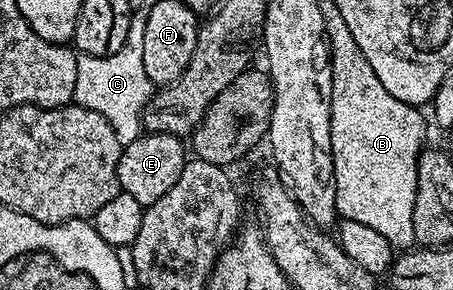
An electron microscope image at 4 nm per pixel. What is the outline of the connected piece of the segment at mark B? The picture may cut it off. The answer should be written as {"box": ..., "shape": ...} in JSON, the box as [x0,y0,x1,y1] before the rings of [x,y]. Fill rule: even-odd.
{"box":[330,27,424,250],"shape":[[[343,27],[341,34],[331,37],[331,47],[334,49],[334,67],[332,69],[332,121],[330,122],[330,142],[332,143],[332,157],[334,158],[334,182],[336,183],[336,210],[343,219],[354,219],[355,222],[362,222],[365,226],[378,231],[386,238],[386,242],[392,245],[396,250],[408,250],[413,247],[416,235],[414,234],[414,202],[416,201],[416,159],[420,156],[424,140],[424,116],[419,107],[407,104],[406,102],[398,102],[398,98],[394,98],[394,94],[390,94],[386,90],[386,86],[382,86],[382,82],[378,82],[378,78],[370,62],[366,60],[363,54],[358,50],[355,41],[348,28]]]}

